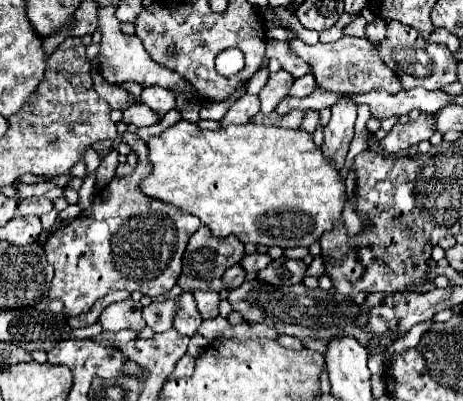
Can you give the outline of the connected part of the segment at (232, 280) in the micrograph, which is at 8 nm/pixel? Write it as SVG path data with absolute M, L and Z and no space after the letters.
M236 263L236 265L232 265L232 267L228 267L228 269L226 269L226 273L224 273L222 281L224 281L230 289L236 289L238 285L242 285L244 277L246 277L246 271L242 269L242 265L240 265L240 263Z

